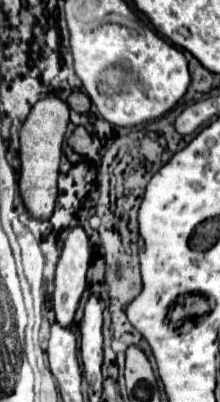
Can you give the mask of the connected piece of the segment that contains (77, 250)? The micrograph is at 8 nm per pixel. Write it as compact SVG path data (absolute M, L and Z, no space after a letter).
M75 227L63 243L57 271L55 289L51 295L57 323L69 327L73 323L79 299L87 285L87 269L91 263L91 245L81 227Z

